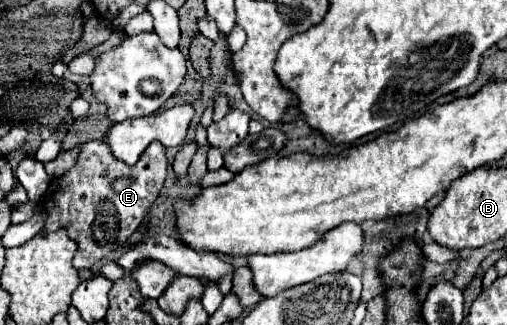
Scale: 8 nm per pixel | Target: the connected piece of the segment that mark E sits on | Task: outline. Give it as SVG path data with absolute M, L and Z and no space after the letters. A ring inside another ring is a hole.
M103 140L85 142L69 172L51 180L41 198L47 212L41 234L67 228L69 238L77 242L73 266L77 270L97 266L105 256L119 250L137 230L149 206L159 196L167 176L167 156L161 142L151 142L135 166L119 162Z

